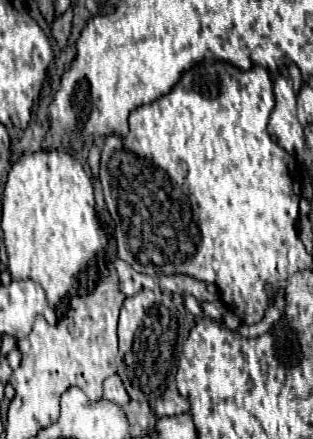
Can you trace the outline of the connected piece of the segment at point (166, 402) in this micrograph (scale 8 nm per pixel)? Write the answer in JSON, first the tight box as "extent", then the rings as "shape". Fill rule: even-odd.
{"extent":[153,388,189,418],"shape":[[[169,388],[161,398],[157,398],[157,402],[153,404],[153,412],[157,418],[189,412],[189,400],[181,398],[181,394],[177,394],[177,388]]]}

